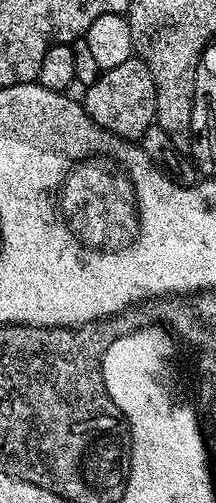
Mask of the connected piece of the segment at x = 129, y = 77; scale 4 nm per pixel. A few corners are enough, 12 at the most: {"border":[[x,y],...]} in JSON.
{"border":[[134,55],[88,86],[85,114],[136,142],[157,116],[155,79]]}

